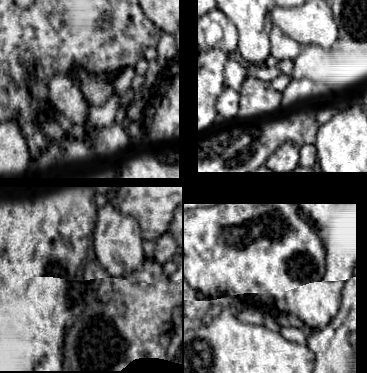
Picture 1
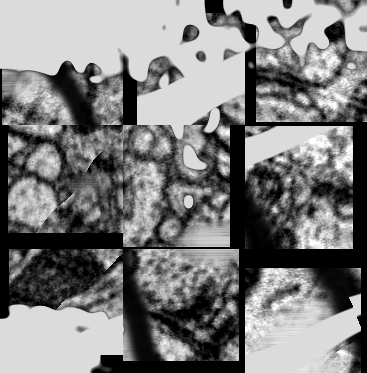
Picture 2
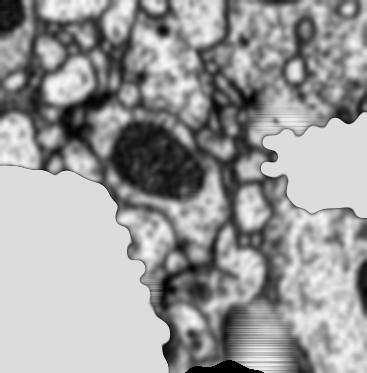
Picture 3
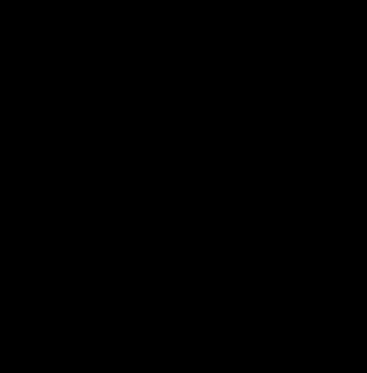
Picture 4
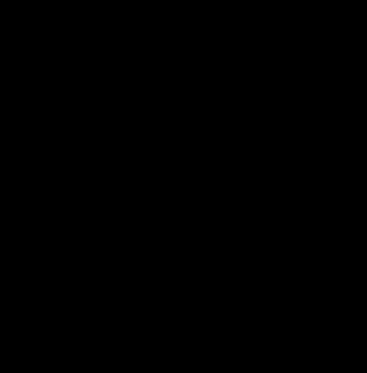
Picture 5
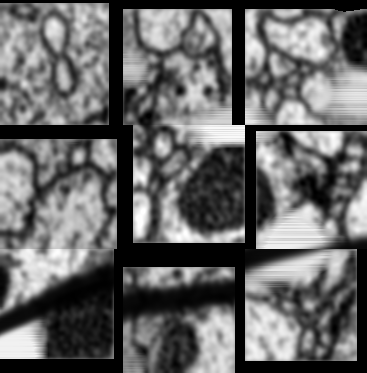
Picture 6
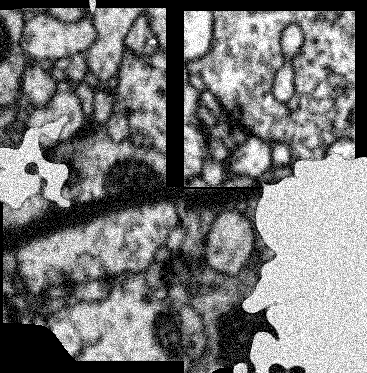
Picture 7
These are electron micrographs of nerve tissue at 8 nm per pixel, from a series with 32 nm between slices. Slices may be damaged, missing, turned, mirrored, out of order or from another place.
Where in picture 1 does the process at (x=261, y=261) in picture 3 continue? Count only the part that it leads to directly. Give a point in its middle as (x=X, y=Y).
(x=118, y=244)

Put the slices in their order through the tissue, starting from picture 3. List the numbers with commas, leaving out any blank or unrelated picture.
3, 7, 6, 2, 1

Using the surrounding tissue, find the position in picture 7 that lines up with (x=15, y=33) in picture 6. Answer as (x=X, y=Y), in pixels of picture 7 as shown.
(x=330, y=38)

